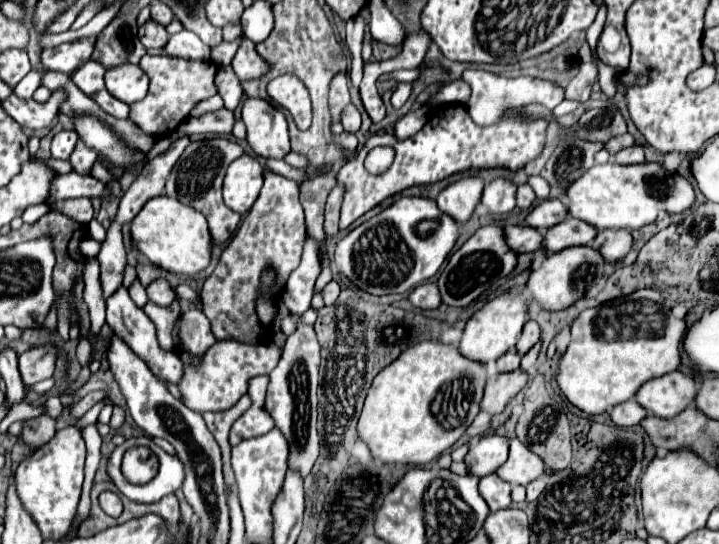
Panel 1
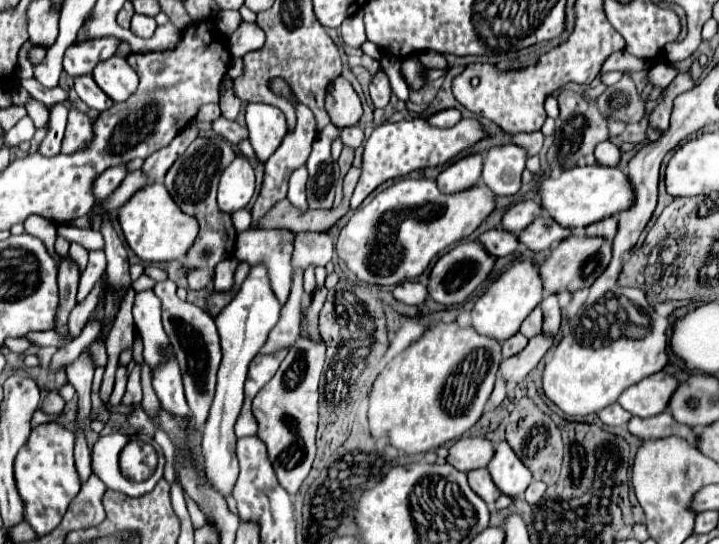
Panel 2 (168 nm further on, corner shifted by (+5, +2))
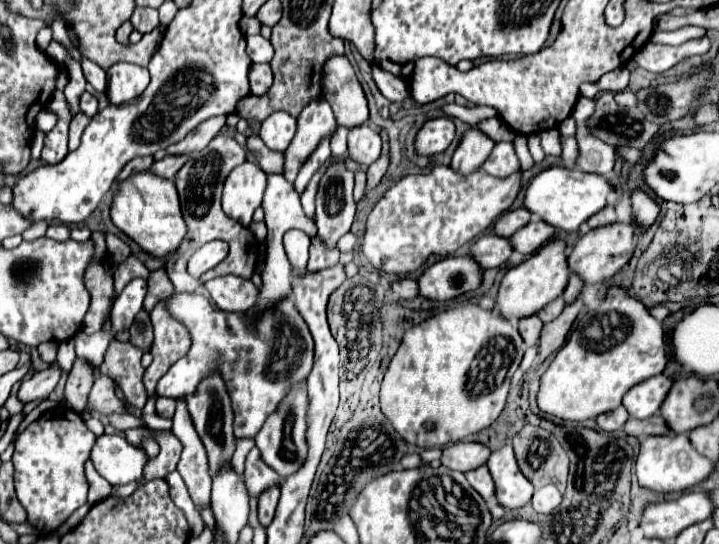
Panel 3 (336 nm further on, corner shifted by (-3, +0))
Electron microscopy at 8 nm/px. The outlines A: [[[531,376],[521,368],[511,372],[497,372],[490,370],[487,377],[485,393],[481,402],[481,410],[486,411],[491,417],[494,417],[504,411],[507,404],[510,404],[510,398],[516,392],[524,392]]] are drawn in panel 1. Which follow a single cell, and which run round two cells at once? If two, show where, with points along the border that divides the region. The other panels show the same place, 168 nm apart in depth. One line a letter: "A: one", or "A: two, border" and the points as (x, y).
A: one

